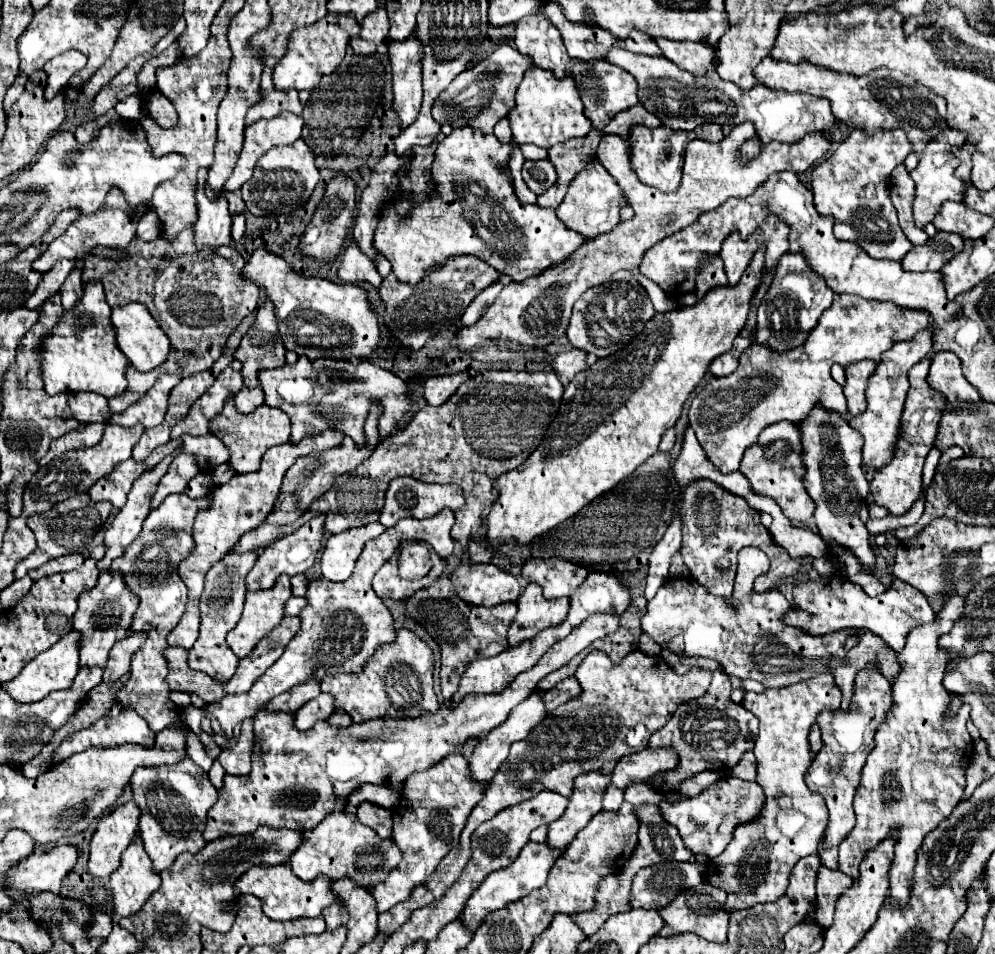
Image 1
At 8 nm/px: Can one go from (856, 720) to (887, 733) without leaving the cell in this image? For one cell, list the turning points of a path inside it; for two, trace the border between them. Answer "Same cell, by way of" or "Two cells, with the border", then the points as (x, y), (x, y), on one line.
Two cells, with the border (864, 767), (868, 754), (870, 754), (875, 746), (876, 730), (885, 720), (886, 714), (888, 714), (888, 710), (892, 706), (892, 693)

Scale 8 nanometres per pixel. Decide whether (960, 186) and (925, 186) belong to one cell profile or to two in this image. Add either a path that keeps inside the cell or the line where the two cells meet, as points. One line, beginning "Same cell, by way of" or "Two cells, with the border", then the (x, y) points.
Same cell, by way of (941, 183)

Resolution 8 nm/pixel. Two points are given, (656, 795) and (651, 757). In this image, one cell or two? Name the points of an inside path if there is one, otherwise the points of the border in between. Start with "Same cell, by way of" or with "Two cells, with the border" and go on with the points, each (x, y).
Two cells, with the border (625, 801), (624, 792), (632, 784), (648, 783)

